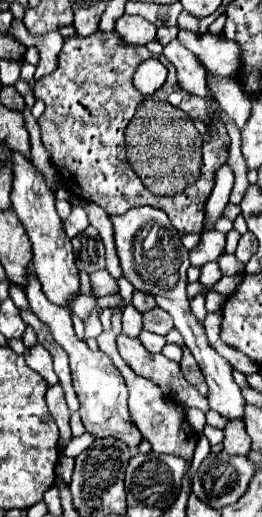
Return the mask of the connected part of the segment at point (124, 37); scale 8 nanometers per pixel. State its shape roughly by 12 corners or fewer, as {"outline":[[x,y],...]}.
{"outline":[[120,16],[116,32],[126,46],[146,46],[156,26],[140,16]]}

